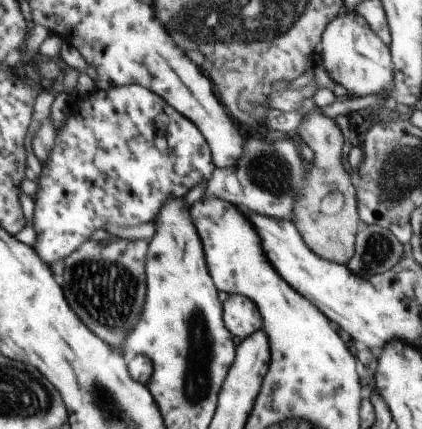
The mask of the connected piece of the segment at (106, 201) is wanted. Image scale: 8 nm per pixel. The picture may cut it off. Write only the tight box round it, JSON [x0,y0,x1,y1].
[31,86,217,264]

